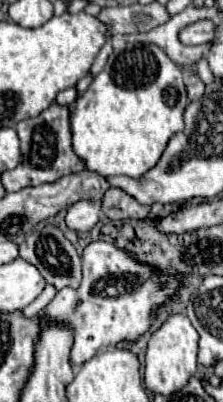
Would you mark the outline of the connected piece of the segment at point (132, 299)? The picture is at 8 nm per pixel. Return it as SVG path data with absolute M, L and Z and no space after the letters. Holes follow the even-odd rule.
M90 242L82 254L84 282L78 290L64 288L44 310L54 322L74 328L72 364L78 366L90 360L100 348L114 346L120 340L138 340L152 322L152 312L160 308L178 288L176 278L152 276L152 268L136 264L128 252L116 248L110 242ZM128 280L128 286L126 286ZM80 300L82 304L76 304Z

